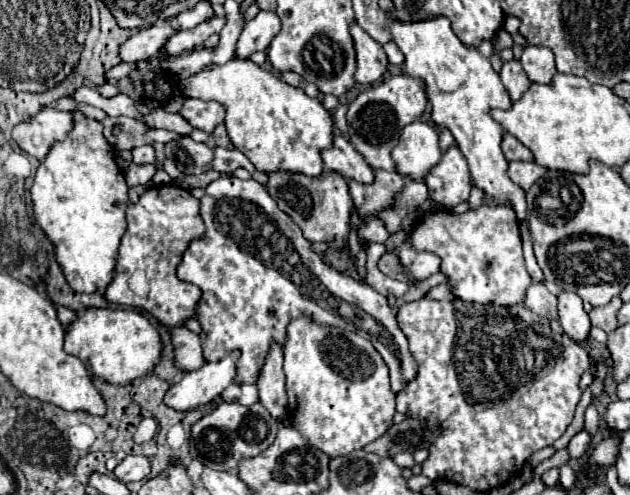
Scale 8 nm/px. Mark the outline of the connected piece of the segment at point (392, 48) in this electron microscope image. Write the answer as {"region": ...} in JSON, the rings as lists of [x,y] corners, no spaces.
{"region":[[[388,41],[388,43],[384,45],[384,51],[386,51],[386,55],[388,55],[388,61],[390,61],[392,65],[402,65],[402,61],[404,61],[404,55],[400,53],[400,49],[396,47],[396,43],[394,43],[394,41]]]}

